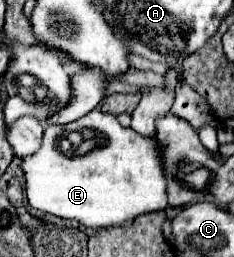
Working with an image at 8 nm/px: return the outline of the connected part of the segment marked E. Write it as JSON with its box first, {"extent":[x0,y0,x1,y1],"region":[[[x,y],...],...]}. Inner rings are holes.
{"extent":[21,110,167,228],"region":[[[97,110],[77,122],[65,126],[47,126],[39,152],[21,158],[25,174],[25,194],[29,206],[53,216],[77,220],[91,228],[121,226],[147,212],[167,208],[165,176],[161,168],[161,150],[155,138],[145,138],[131,128],[123,128],[117,118]],[[73,130],[95,130],[103,134],[105,144],[83,156],[65,156],[57,148],[57,140]]]}

